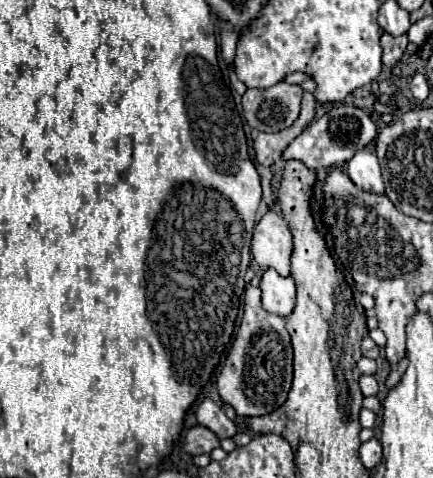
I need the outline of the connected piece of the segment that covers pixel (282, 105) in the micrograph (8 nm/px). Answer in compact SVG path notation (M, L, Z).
M280 81L264 91L246 89L242 95L244 117L250 127L266 133L276 133L290 127L300 113L302 87Z

